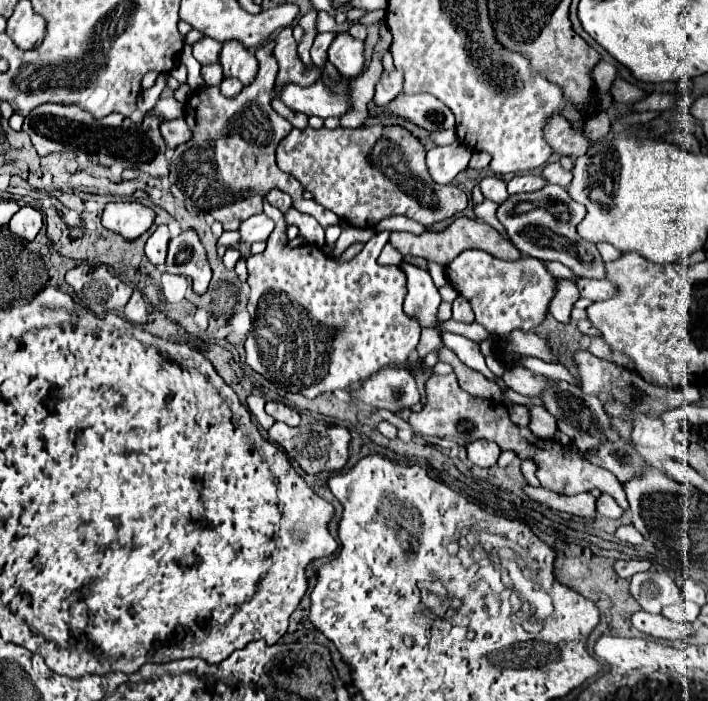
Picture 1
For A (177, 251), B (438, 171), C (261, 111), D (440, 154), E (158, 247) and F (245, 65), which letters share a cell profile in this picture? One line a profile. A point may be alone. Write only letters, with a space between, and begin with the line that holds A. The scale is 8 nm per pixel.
A
B D
C
E
F

